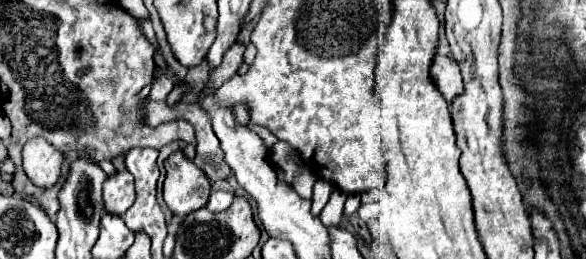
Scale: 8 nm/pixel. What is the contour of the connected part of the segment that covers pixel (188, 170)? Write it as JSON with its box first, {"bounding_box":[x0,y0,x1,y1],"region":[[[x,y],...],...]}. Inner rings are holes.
{"bounding_box":[164,152,210,216],"region":[[[174,152],[166,158],[164,168],[164,202],[172,214],[186,216],[206,206],[210,182],[192,160],[188,160],[182,152]]]}

